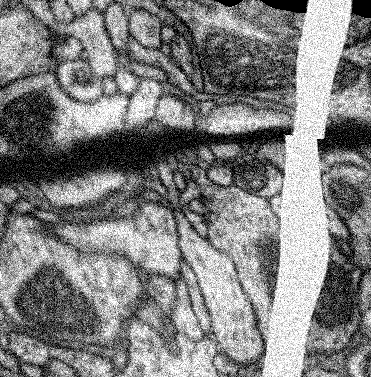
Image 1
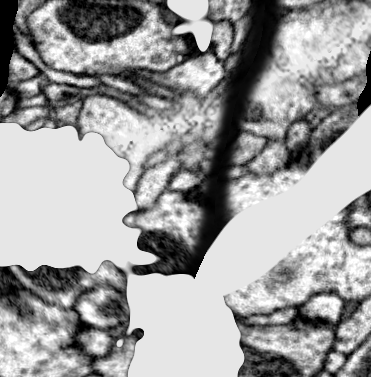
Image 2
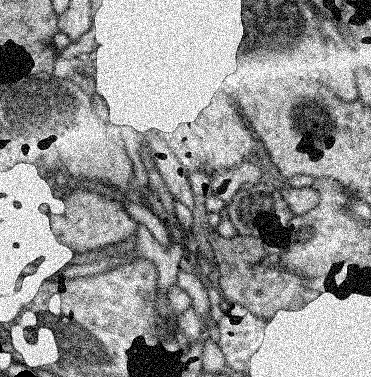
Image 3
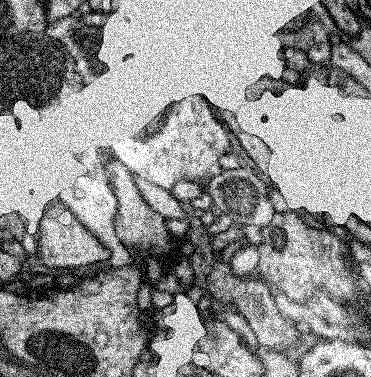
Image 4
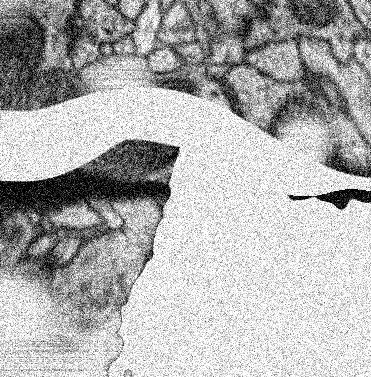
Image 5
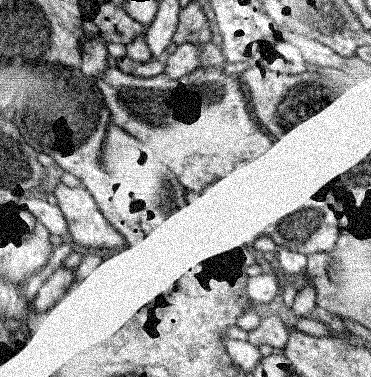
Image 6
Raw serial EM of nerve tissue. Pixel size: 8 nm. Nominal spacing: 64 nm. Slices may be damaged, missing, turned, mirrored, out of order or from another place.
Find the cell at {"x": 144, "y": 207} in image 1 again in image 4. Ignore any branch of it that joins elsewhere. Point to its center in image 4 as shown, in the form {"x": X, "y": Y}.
{"x": 162, "y": 299}

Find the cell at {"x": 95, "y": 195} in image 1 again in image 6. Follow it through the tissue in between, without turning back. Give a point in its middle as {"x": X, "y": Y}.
{"x": 86, "y": 222}

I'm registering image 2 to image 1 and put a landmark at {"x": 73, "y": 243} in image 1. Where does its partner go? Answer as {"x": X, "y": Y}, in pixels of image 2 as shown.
{"x": 108, "y": 62}

